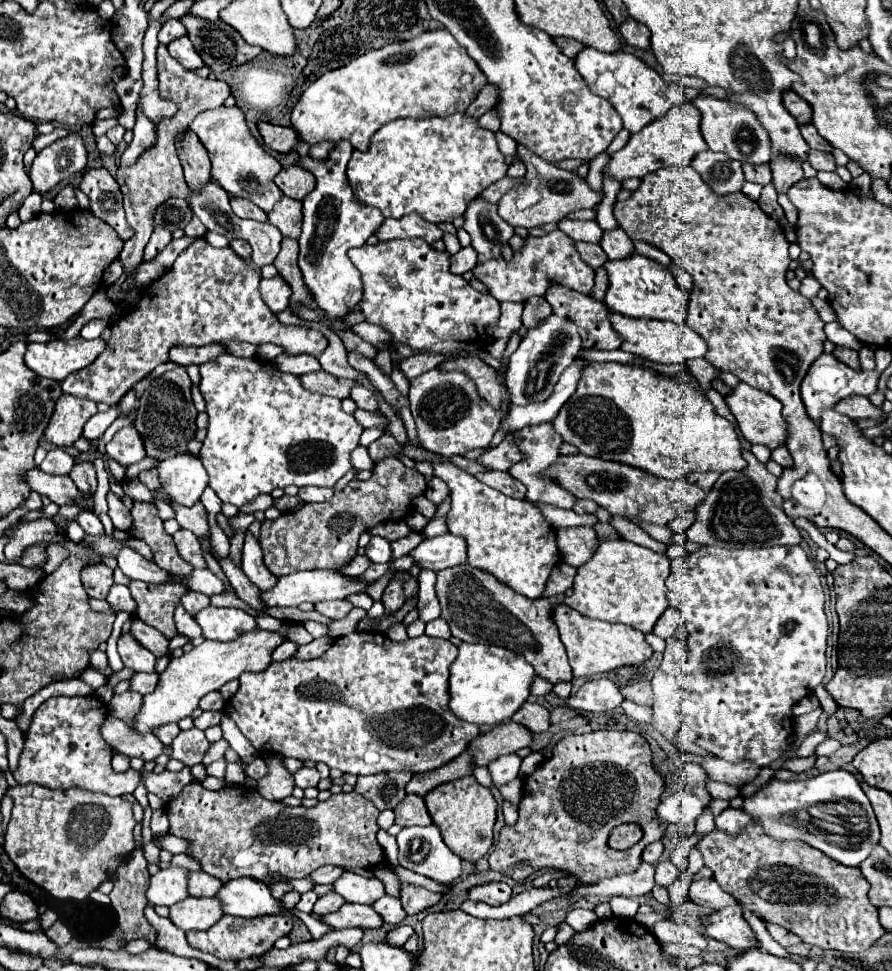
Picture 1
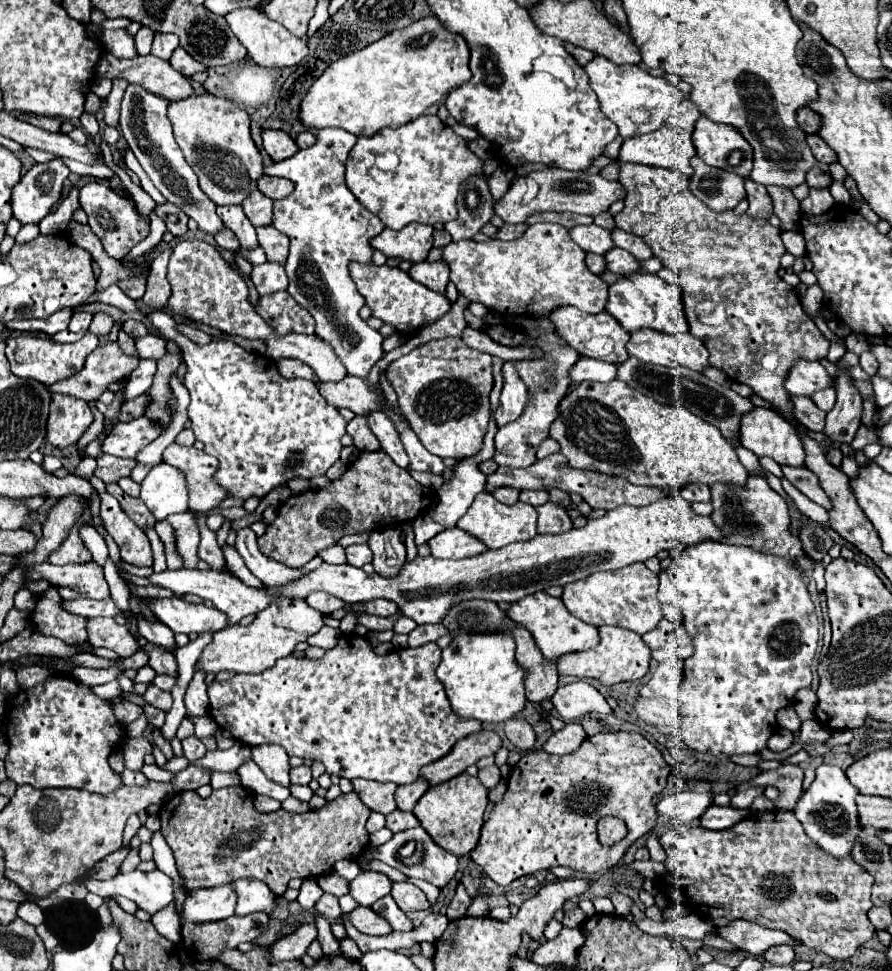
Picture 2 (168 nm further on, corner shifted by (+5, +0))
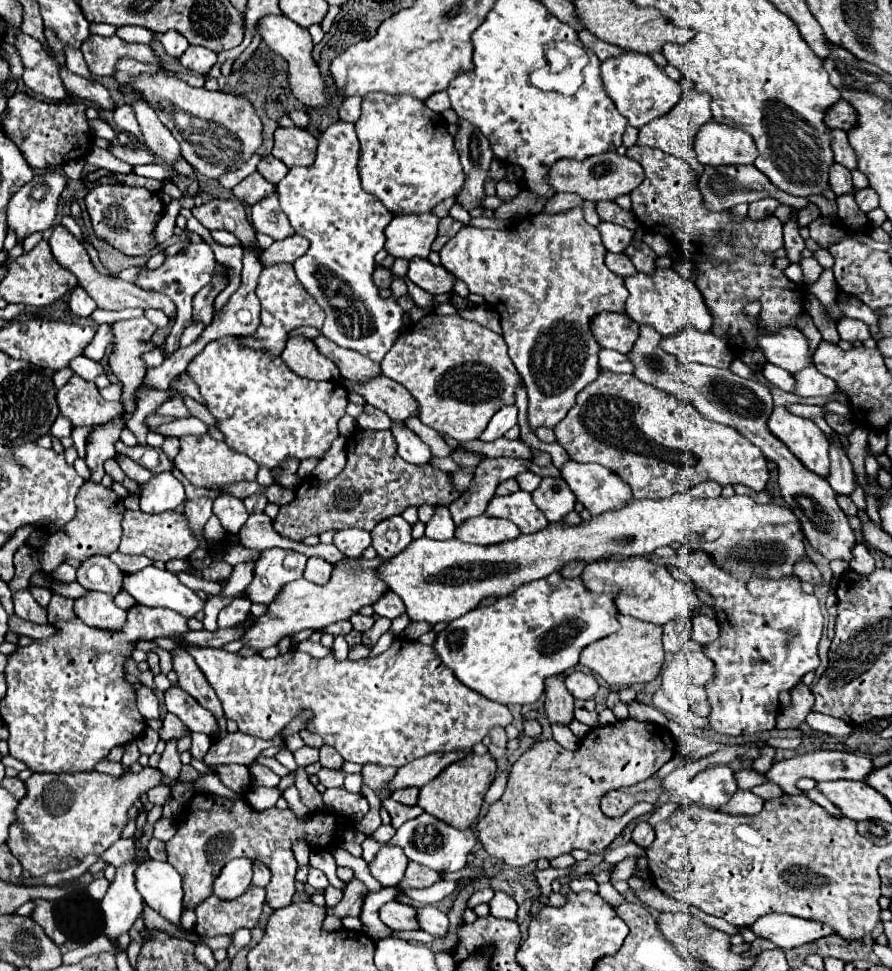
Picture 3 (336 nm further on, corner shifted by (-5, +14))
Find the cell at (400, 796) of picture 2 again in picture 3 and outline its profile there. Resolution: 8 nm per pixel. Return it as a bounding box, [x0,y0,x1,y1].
[391,788,419,806]

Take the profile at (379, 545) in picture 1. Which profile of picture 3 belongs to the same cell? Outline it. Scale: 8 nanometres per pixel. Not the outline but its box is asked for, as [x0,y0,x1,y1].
[333,528,371,558]

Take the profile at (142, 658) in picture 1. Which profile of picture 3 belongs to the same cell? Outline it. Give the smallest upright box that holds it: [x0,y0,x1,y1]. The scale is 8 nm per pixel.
[73,592,127,630]

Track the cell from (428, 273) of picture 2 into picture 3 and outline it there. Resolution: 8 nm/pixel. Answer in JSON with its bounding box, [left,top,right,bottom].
[407,258,453,294]

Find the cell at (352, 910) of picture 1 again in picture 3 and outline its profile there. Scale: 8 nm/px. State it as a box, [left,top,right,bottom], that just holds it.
[379,902,419,930]

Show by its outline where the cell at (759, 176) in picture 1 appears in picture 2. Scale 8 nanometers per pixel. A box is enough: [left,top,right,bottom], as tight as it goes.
[745,180,773,218]

